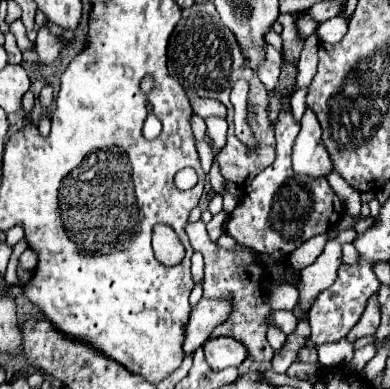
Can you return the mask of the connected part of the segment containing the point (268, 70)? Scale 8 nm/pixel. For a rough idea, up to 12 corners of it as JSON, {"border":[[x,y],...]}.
{"border":[[268,46],[258,78],[272,92],[278,84],[282,54]]}

